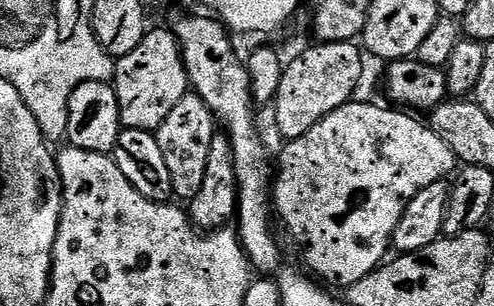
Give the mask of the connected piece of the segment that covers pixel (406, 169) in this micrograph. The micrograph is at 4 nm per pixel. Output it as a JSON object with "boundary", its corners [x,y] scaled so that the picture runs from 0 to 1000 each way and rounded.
{"boundary":[[[725,330],[680,353],[615,444],[585,454],[571,490],[571,559],[561,559],[551,608],[553,683],[619,801],[621,863],[654,925],[678,922],[690,941],[737,915],[737,902],[775,866],[779,830],[791,827],[802,732],[810,732],[822,670],[866,601],[909,585],[923,556],[915,484],[860,395],[844,399],[836,369],[806,353],[779,359]]]}

